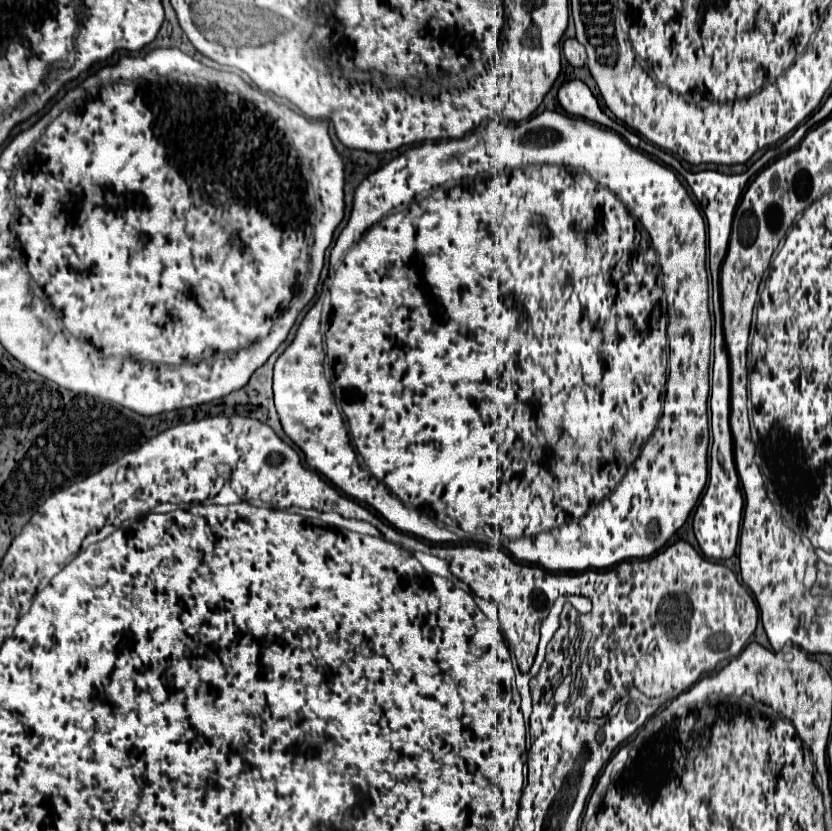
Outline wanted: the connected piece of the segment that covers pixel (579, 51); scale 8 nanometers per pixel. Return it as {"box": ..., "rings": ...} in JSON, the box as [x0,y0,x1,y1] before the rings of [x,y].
{"box":[562,15,586,66],"rings":[[[571,15],[565,32],[572,32],[572,38],[564,40],[564,44],[562,44],[562,50],[564,50],[566,60],[568,60],[572,66],[584,66],[584,62],[586,62],[586,50],[584,50],[584,46],[575,38],[575,25]]]}

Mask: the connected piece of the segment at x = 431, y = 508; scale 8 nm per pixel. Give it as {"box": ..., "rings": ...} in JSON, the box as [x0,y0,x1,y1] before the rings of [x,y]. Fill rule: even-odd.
{"box":[274,110,715,572],"rings":[[[544,110],[542,114],[538,114],[538,116],[534,116],[534,118],[526,120],[526,122],[524,120],[522,122],[490,120],[488,126],[484,126],[482,130],[474,130],[474,132],[470,132],[464,138],[424,142],[419,146],[407,149],[404,154],[400,154],[398,158],[390,160],[386,166],[382,166],[380,170],[376,170],[374,174],[364,178],[360,182],[360,186],[356,188],[356,192],[354,192],[354,208],[352,208],[352,214],[350,214],[350,220],[348,220],[346,228],[340,232],[340,236],[338,236],[338,240],[334,244],[334,255],[330,255],[329,261],[329,268],[332,269],[329,269],[329,278],[326,279],[323,285],[323,288],[325,287],[328,290],[327,296],[325,296],[326,307],[323,308],[325,310],[323,312],[326,312],[326,318],[329,318],[330,321],[329,328],[324,336],[324,342],[322,342],[322,334],[320,334],[322,300],[318,300],[308,310],[308,314],[304,316],[304,320],[302,320],[302,324],[300,324],[292,344],[280,354],[280,358],[274,364],[274,402],[276,402],[276,410],[280,414],[280,422],[282,422],[282,428],[284,428],[286,436],[304,452],[306,464],[310,466],[310,470],[320,472],[322,476],[326,476],[346,496],[350,496],[350,498],[354,498],[354,500],[374,508],[394,528],[402,530],[406,534],[416,534],[416,536],[420,536],[424,540],[430,540],[430,542],[436,542],[436,544],[460,542],[460,536],[456,536],[456,532],[462,530],[462,534],[486,536],[484,538],[486,544],[502,546],[516,560],[540,564],[542,568],[546,568],[550,572],[584,572],[584,570],[588,569],[602,570],[610,568],[610,566],[614,566],[614,564],[618,564],[622,560],[648,558],[648,556],[656,554],[668,542],[668,538],[686,522],[690,510],[696,506],[696,502],[698,502],[698,498],[700,498],[700,494],[702,494],[702,490],[705,489],[708,481],[707,454],[710,432],[707,410],[710,393],[711,344],[712,337],[714,337],[712,333],[714,331],[715,318],[713,309],[709,309],[710,312],[708,312],[708,293],[709,300],[712,300],[713,294],[712,271],[710,271],[710,265],[707,263],[709,261],[708,224],[702,208],[699,209],[692,202],[692,198],[688,196],[686,188],[676,178],[674,171],[668,168],[668,166],[650,156],[646,156],[644,152],[632,148],[614,130],[601,128],[595,123],[588,122],[588,120],[572,118],[568,114],[560,114],[560,112],[552,112],[552,110]],[[544,162],[554,162],[554,164],[562,164],[562,166],[570,166],[570,168],[550,168],[550,170],[534,170],[534,172],[522,172],[522,168],[520,168],[520,166],[526,166],[526,164],[544,164]],[[660,284],[662,284],[662,292],[660,292],[660,300],[662,302],[658,300],[658,314],[656,314],[654,290],[660,290]]]}

